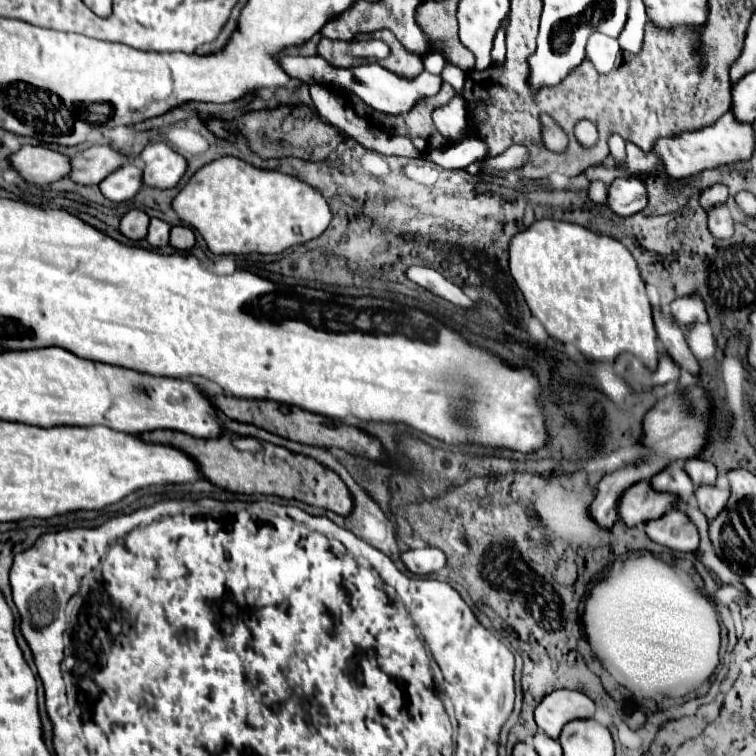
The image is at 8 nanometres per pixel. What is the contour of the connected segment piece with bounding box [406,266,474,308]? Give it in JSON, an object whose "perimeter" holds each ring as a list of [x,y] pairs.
{"perimeter":[[[410,266],[406,270],[406,276],[412,282],[420,284],[422,288],[426,288],[426,290],[430,290],[430,292],[446,298],[446,300],[450,300],[452,304],[458,304],[458,306],[464,306],[464,308],[472,308],[474,306],[474,302],[456,284],[452,284],[448,278],[444,278],[434,268],[428,268],[428,266]]]}

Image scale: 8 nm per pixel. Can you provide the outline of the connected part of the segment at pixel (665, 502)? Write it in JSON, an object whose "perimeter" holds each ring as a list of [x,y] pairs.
{"perimeter":[[[636,482],[618,498],[618,516],[626,526],[636,526],[642,522],[642,512],[644,522],[648,522],[660,518],[668,506],[674,506],[674,496],[658,494],[650,484]]]}

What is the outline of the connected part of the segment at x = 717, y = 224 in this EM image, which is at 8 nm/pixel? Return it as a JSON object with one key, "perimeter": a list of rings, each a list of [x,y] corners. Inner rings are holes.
{"perimeter":[[[710,208],[708,228],[710,228],[710,232],[712,232],[716,238],[720,238],[720,240],[730,238],[732,232],[734,232],[734,220],[730,218],[728,208]]]}

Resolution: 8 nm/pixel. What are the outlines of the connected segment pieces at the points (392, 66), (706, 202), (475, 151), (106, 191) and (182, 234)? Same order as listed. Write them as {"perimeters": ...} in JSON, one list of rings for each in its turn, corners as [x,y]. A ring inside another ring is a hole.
{"perimeters":[[[[378,30],[378,32],[370,32],[370,34],[358,34],[354,36],[354,40],[366,40],[366,38],[380,38],[384,40],[388,46],[390,46],[390,56],[386,60],[380,60],[380,66],[384,66],[386,70],[406,78],[406,80],[412,80],[414,76],[418,76],[424,66],[422,66],[422,58],[418,54],[412,54],[408,52],[398,40],[396,36],[390,32],[390,30]]],[[[718,182],[718,184],[712,184],[712,186],[702,190],[700,204],[702,204],[702,208],[710,208],[710,206],[716,206],[716,204],[724,204],[726,198],[728,198],[728,188]]],[[[468,136],[468,138],[464,138],[462,142],[458,142],[458,144],[450,146],[450,148],[430,150],[430,152],[422,154],[422,158],[428,160],[428,162],[434,162],[440,168],[454,170],[454,168],[466,168],[468,164],[484,158],[486,150],[488,148],[480,138]]],[[[126,164],[100,182],[102,194],[112,202],[126,202],[142,190],[142,170],[138,164]]],[[[174,226],[170,232],[170,244],[176,250],[190,250],[194,246],[194,232],[188,226]]]]}

